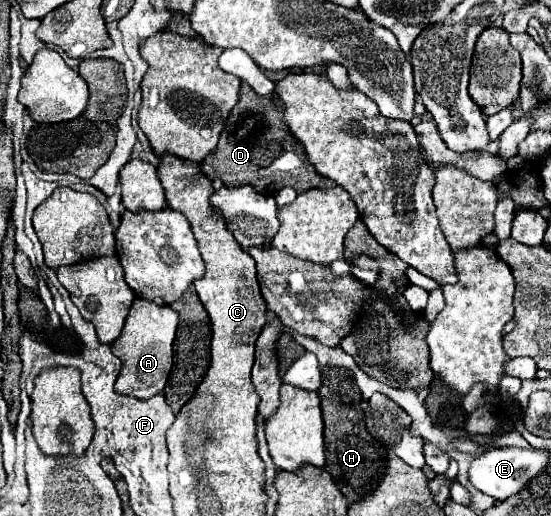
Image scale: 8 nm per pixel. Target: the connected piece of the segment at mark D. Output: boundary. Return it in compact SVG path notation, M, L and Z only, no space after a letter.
M242 84L240 86L240 100L232 108L232 112L226 120L218 148L210 156L206 156L206 160L200 162L200 168L204 170L204 174L208 178L212 178L212 176L220 178L226 186L250 184L250 186L254 186L256 190L262 190L262 192L282 188L282 186L290 186L296 192L304 192L304 190L310 190L310 188L322 188L322 190L332 188L334 182L330 182L324 176L318 176L318 172L310 164L304 164L298 170L268 172L268 176L262 176L262 168L270 166L292 144L290 142L292 134L282 120L282 110L284 110L284 106L282 106L282 102L276 94L260 96L248 84Z

